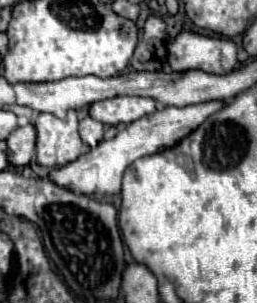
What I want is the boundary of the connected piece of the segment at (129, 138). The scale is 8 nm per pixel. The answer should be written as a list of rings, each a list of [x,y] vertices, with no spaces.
[[[204,102],[204,104],[184,106],[184,108],[166,106],[164,110],[156,110],[154,114],[148,114],[146,118],[140,118],[140,120],[128,124],[112,140],[100,142],[100,146],[84,152],[74,162],[52,170],[48,174],[48,178],[54,184],[58,184],[60,188],[66,188],[74,194],[86,194],[86,196],[92,196],[92,194],[106,194],[106,196],[120,194],[122,176],[134,160],[156,154],[156,152],[162,152],[170,146],[176,146],[182,138],[186,138],[186,134],[196,130],[210,114],[218,112],[222,106],[224,106],[222,102]]]

